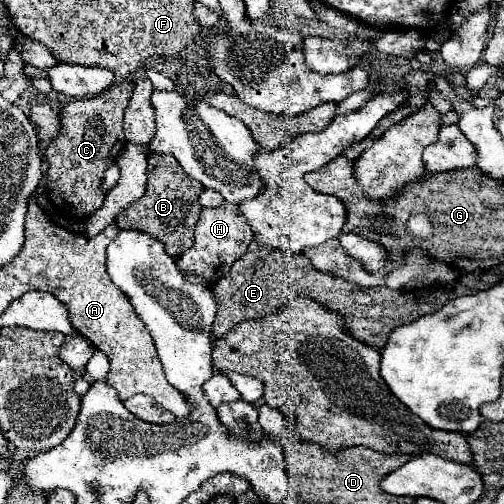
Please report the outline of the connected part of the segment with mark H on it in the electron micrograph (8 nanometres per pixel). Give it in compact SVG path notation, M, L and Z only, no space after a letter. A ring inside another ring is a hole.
M225 202L221 208L203 208L195 226L195 244L179 256L179 270L207 278L209 284L215 284L219 278L229 274L233 262L247 252L251 240L253 232L237 206Z

